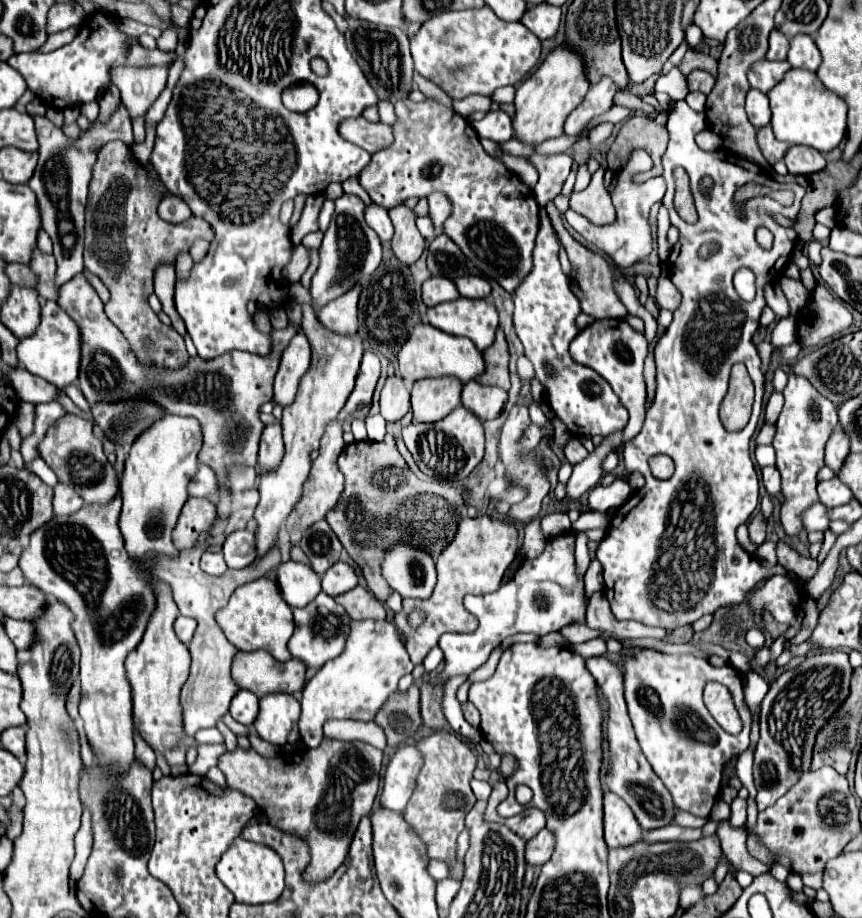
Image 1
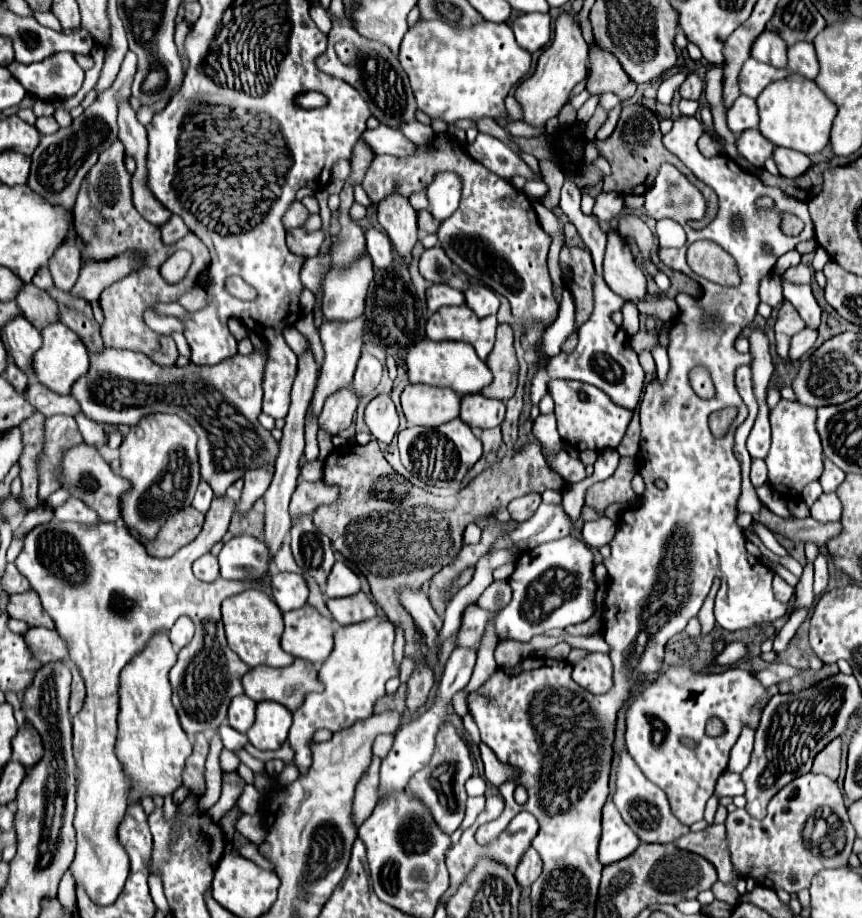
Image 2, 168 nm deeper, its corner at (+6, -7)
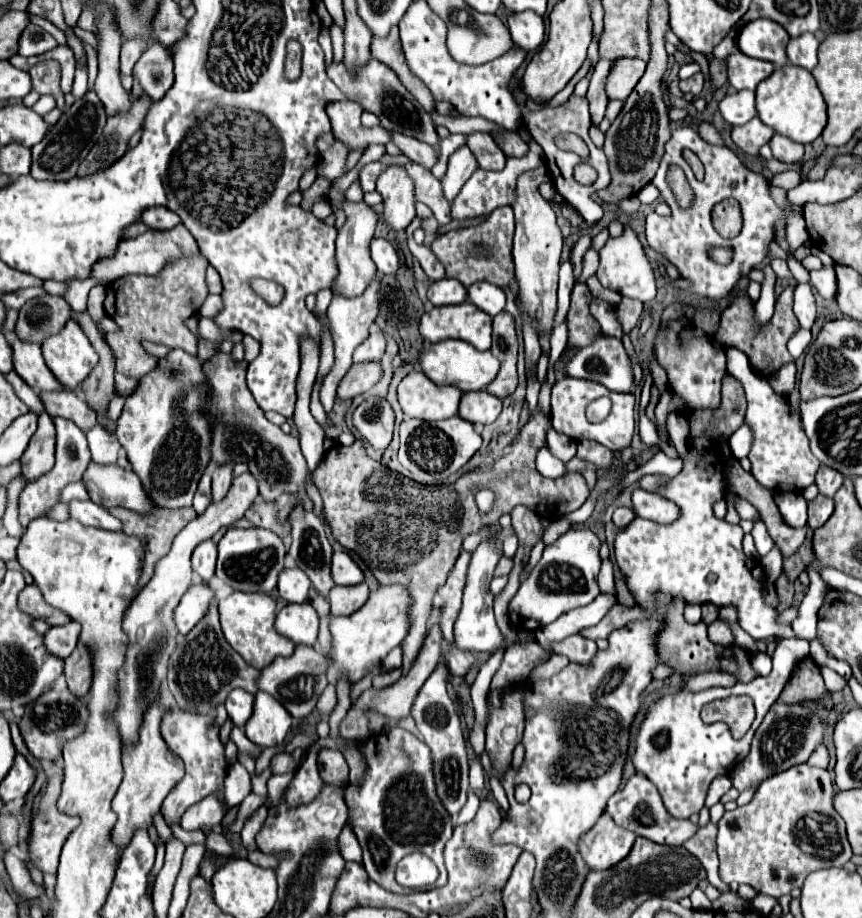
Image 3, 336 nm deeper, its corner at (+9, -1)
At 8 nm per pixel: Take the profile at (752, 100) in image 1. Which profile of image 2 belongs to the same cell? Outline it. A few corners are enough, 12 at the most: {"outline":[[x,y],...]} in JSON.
{"outline":[[741,94],[727,112],[727,126],[741,134],[759,126],[755,100]]}

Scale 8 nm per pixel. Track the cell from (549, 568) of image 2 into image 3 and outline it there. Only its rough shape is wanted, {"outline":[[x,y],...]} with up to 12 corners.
{"outline":[[570,528],[510,600],[538,630],[600,594],[600,540]]}

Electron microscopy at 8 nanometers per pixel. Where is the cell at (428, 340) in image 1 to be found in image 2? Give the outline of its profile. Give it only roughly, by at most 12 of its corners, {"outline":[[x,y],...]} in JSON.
{"outline":[[467,342],[409,348],[411,384],[481,392],[491,372]]}

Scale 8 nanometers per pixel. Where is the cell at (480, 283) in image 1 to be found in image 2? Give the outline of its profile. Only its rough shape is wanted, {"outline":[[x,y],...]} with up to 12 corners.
{"outline":[[471,284],[465,304],[481,318],[499,308],[497,294]]}

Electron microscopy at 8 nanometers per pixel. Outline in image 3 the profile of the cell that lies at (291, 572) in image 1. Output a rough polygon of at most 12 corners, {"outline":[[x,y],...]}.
{"outline":[[284,568],[278,590],[286,602],[308,600],[310,580],[300,568]]}

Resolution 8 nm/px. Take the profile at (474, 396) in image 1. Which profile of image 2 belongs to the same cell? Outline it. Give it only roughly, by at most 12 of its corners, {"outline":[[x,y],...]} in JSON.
{"outline":[[481,394],[461,398],[461,420],[495,428],[505,418],[501,400]]}

